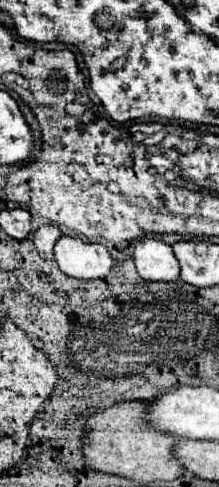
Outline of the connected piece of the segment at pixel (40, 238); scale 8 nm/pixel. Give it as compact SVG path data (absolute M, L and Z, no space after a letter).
M47 224L47 226L41 226L39 230L35 230L33 232L33 242L39 250L39 256L47 258L47 260L53 260L53 246L59 238L61 238L61 230L53 224Z

